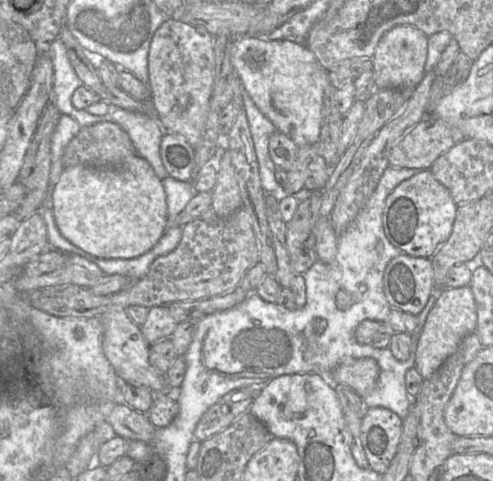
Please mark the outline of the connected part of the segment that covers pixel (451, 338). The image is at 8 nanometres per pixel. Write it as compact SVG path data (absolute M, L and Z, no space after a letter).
M470 286L460 288L440 289L437 292L437 301L430 310L422 331L419 335L414 367L425 379L430 378L442 364L458 349L463 339L476 331L477 306Z

